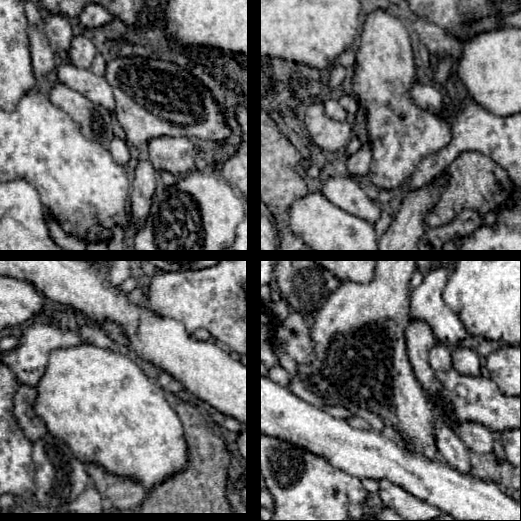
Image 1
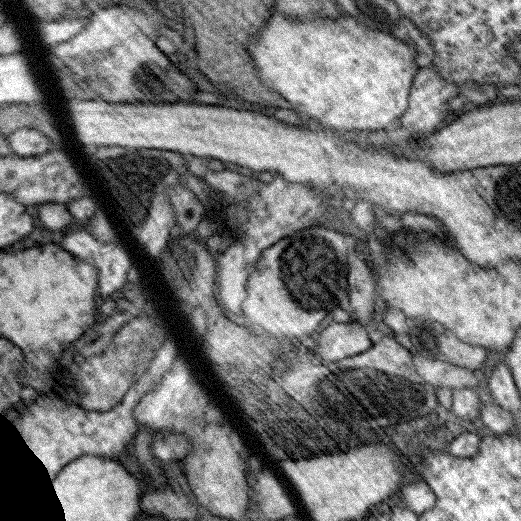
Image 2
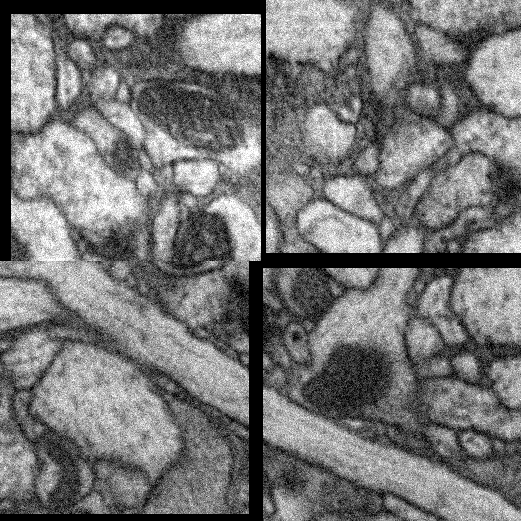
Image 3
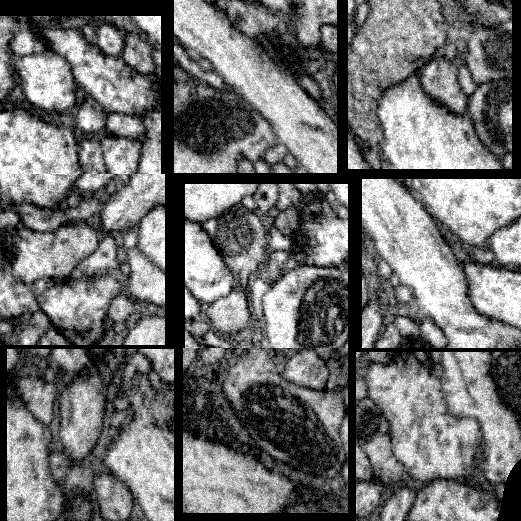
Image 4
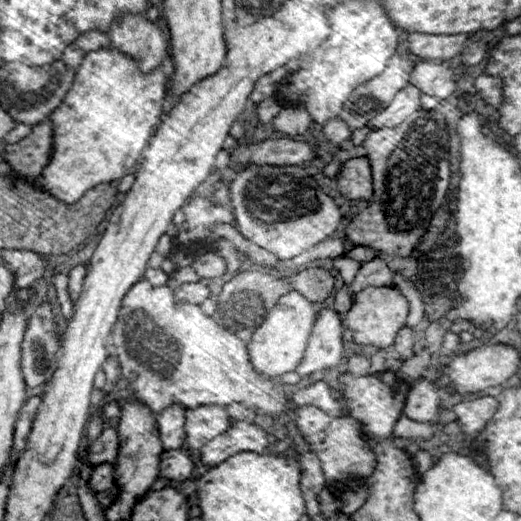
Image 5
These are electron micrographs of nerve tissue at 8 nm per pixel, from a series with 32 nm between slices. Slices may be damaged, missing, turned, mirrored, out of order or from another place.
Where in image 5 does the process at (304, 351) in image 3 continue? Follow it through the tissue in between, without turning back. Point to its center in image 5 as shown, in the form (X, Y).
(196, 294)

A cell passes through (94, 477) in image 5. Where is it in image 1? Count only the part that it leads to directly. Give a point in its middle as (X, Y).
(478, 438)

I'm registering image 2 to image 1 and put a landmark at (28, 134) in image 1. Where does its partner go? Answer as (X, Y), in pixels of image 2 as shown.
(495, 309)

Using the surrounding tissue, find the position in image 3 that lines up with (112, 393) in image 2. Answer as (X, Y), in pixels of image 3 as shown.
(469, 167)

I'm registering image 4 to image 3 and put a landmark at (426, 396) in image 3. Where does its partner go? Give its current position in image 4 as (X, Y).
(137, 100)

